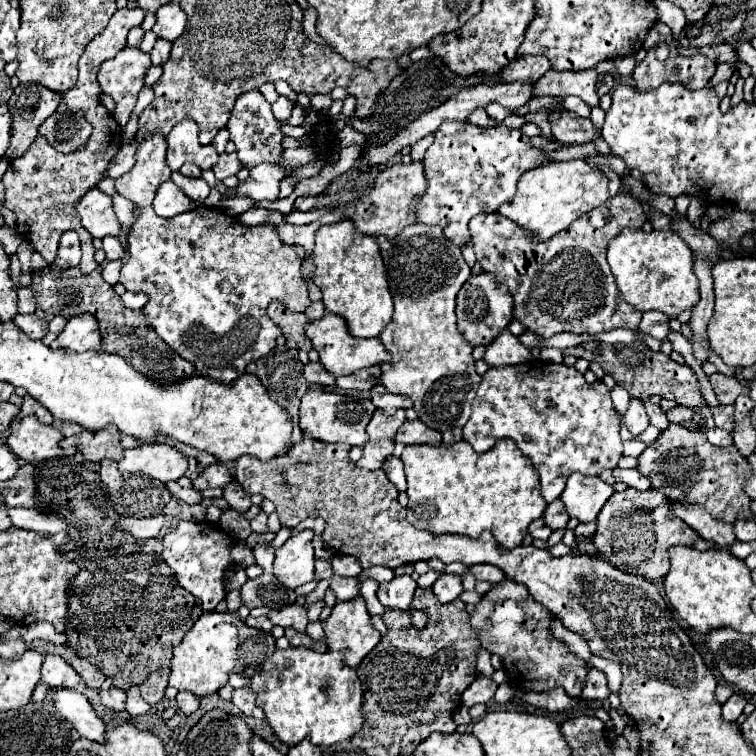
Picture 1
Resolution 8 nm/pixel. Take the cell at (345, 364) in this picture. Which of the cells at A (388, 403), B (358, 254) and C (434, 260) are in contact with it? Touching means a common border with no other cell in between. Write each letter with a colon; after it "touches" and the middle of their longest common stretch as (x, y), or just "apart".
A: apart
B: touches (347, 327)
C: touches (385, 350)

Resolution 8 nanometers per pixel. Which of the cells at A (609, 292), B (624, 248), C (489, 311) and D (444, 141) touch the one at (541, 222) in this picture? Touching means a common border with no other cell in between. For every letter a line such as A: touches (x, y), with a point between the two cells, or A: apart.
A: touches (555, 233)
B: apart
C: apart
D: touches (518, 180)

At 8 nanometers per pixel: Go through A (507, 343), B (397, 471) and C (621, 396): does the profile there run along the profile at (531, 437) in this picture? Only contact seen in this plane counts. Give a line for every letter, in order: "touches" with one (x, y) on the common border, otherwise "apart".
A: touches (510, 365)
B: apart
C: touches (613, 403)

